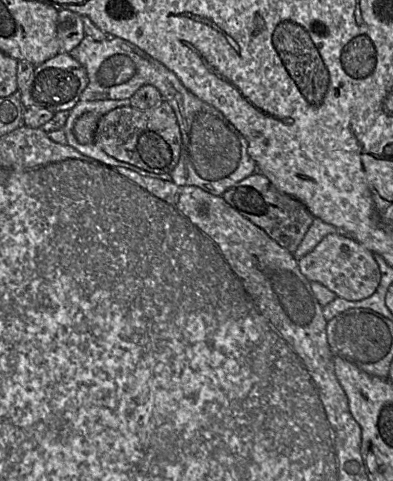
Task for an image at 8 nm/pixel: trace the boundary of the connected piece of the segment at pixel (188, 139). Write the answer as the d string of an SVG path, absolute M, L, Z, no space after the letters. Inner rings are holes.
M85 36L69 54L85 68L88 76L88 84L80 101L130 99L141 86L153 85L162 95L163 101L172 107L181 132L181 154L176 167L170 173L159 174L159 179L167 181L166 177L171 176L171 181L176 185L197 186L212 195L222 196L226 190L257 172L256 164L247 151L247 141L234 125L218 109L191 93L172 71L135 45L118 37L95 41Z

